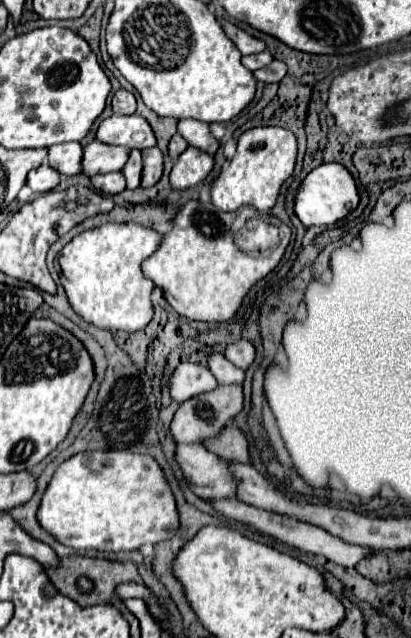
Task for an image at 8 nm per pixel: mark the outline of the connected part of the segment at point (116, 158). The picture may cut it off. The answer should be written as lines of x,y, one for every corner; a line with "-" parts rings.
88,143
84,147
82,155
82,175
94,177
98,173
110,173
120,171
128,159
130,149
126,147
114,147
114,145
102,145
102,143

